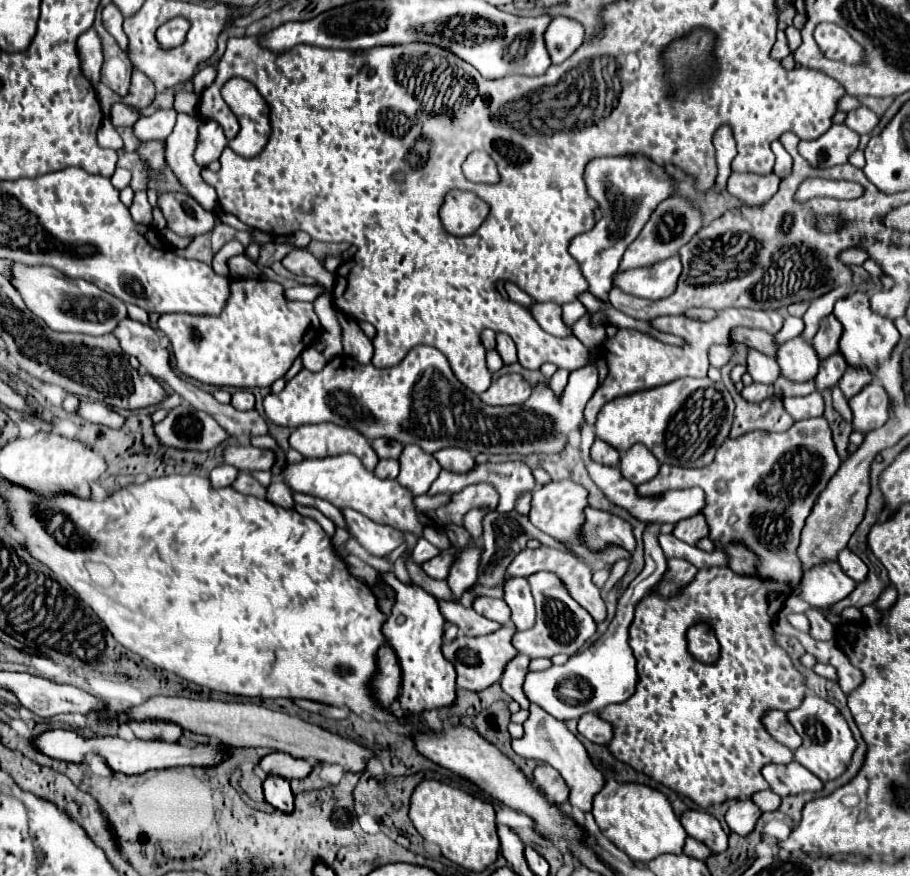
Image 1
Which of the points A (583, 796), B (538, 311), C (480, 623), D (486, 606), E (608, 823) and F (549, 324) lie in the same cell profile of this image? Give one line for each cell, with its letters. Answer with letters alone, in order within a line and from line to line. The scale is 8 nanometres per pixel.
A
B F
C
D
E

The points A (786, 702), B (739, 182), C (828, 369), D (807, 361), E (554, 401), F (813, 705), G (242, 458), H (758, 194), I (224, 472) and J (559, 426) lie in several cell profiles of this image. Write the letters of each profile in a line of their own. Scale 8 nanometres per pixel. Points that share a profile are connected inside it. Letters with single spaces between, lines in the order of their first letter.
A
B H
C
D
E J
F
G
I

